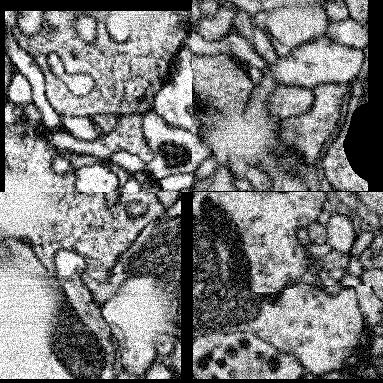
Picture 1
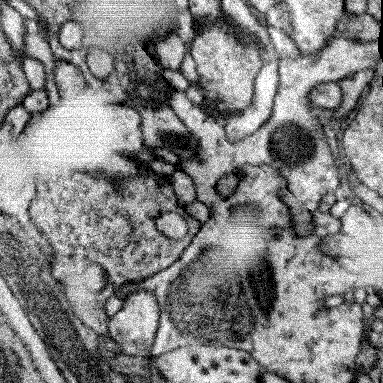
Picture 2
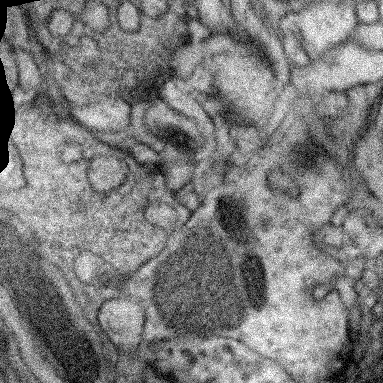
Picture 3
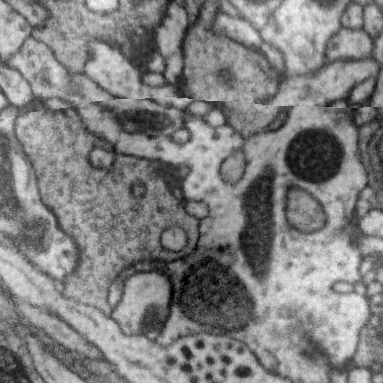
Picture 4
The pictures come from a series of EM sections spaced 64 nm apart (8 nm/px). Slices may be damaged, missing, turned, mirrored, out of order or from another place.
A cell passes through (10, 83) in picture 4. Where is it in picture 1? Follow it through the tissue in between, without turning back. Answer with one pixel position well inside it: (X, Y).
(11, 115)

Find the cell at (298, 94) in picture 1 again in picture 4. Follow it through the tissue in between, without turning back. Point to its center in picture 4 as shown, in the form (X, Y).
(365, 113)

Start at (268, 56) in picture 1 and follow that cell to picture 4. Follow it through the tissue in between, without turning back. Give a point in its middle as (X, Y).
(272, 55)

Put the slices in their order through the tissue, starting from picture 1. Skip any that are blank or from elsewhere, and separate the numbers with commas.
1, 3, 2, 4

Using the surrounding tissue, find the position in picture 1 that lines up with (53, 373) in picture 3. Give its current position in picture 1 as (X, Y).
(57, 369)

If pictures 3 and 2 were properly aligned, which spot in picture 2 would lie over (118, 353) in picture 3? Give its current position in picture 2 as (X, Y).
(129, 364)

